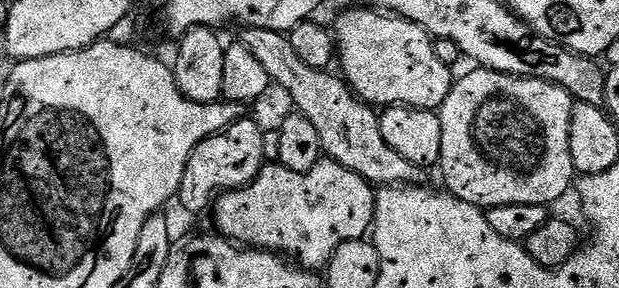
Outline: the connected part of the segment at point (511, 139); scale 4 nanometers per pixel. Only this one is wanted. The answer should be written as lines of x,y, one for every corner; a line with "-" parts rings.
487,69
472,70
476,71
462,76
461,79
459,76
453,82
446,101
438,109
442,125
442,153
440,154
438,171
444,174
445,185
443,184
443,186
456,198
481,209
497,207
498,205
553,205
552,203
558,202
571,187
573,190
574,180
577,178
574,161
570,157
570,125
574,106
571,93
545,79
524,79
521,75
507,75
501,71

